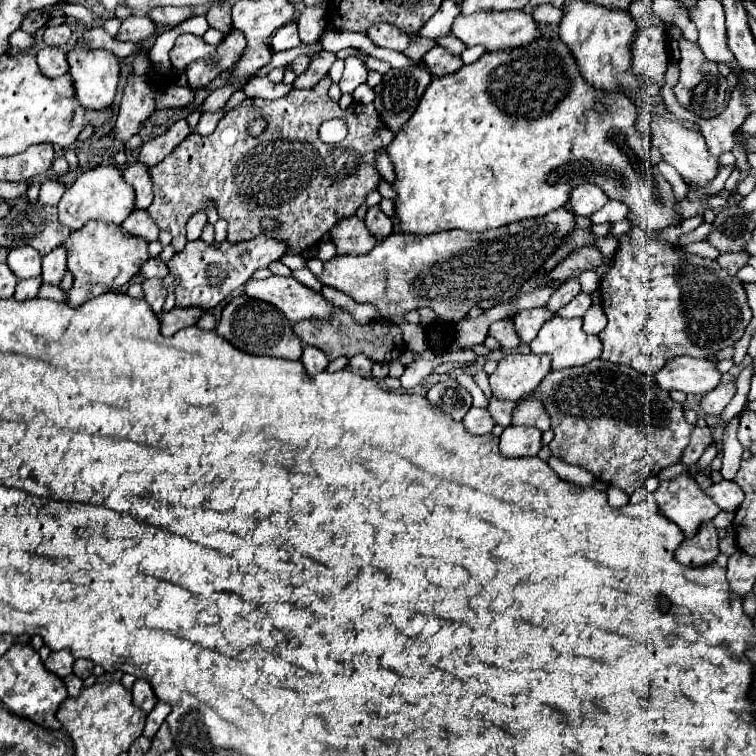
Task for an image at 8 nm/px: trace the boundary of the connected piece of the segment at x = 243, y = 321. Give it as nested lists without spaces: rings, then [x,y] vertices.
[[[237,295],[225,305],[221,321],[217,325],[217,333],[225,337],[229,343],[233,343],[237,349],[251,355],[269,355],[295,361],[303,353],[303,343],[293,333],[293,325],[289,323],[289,319],[277,307],[259,299],[251,299],[247,295]]]

